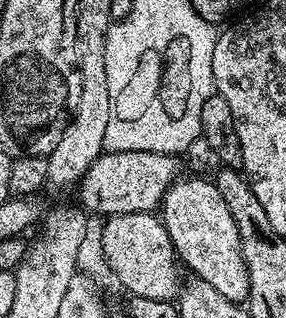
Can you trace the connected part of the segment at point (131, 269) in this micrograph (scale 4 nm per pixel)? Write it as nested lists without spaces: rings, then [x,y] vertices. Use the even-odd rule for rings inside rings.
[[[146,212],[143,214],[110,214],[104,219],[105,227],[101,230],[101,254],[105,257],[105,262],[109,265],[111,273],[117,277],[117,282],[126,290],[126,295],[135,298],[146,298],[147,300],[163,300],[164,302],[173,302],[179,294],[179,278],[177,282],[177,266],[179,270],[179,259],[171,244],[171,236],[167,236],[167,228],[162,224],[160,217],[156,213]]]

